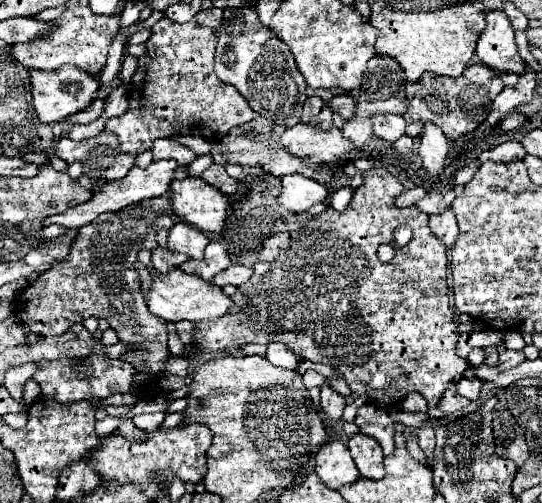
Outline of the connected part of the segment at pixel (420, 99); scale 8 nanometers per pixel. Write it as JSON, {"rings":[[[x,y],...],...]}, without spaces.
{"rings":[[[473,64],[467,66],[465,72],[459,78],[449,78],[449,76],[433,76],[433,74],[423,74],[423,80],[417,82],[407,82],[407,100],[409,108],[403,114],[407,122],[407,134],[409,136],[419,136],[421,128],[431,122],[437,124],[449,140],[455,140],[471,130],[475,130],[485,116],[489,114],[491,102],[495,96],[503,90],[503,82],[497,72],[493,72],[485,64]]]}

